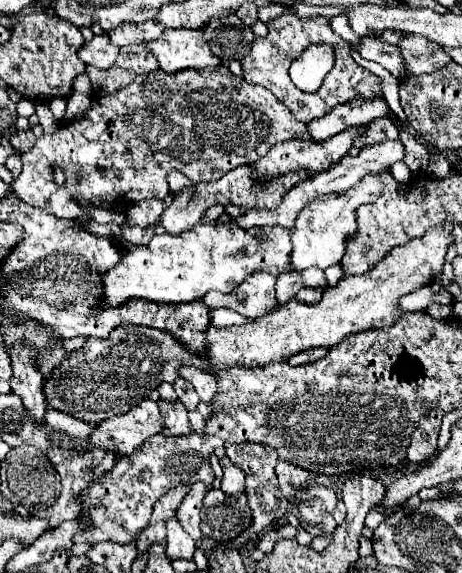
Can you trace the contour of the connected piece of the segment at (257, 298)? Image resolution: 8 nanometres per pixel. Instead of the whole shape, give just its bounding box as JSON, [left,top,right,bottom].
[203,273,277,319]

